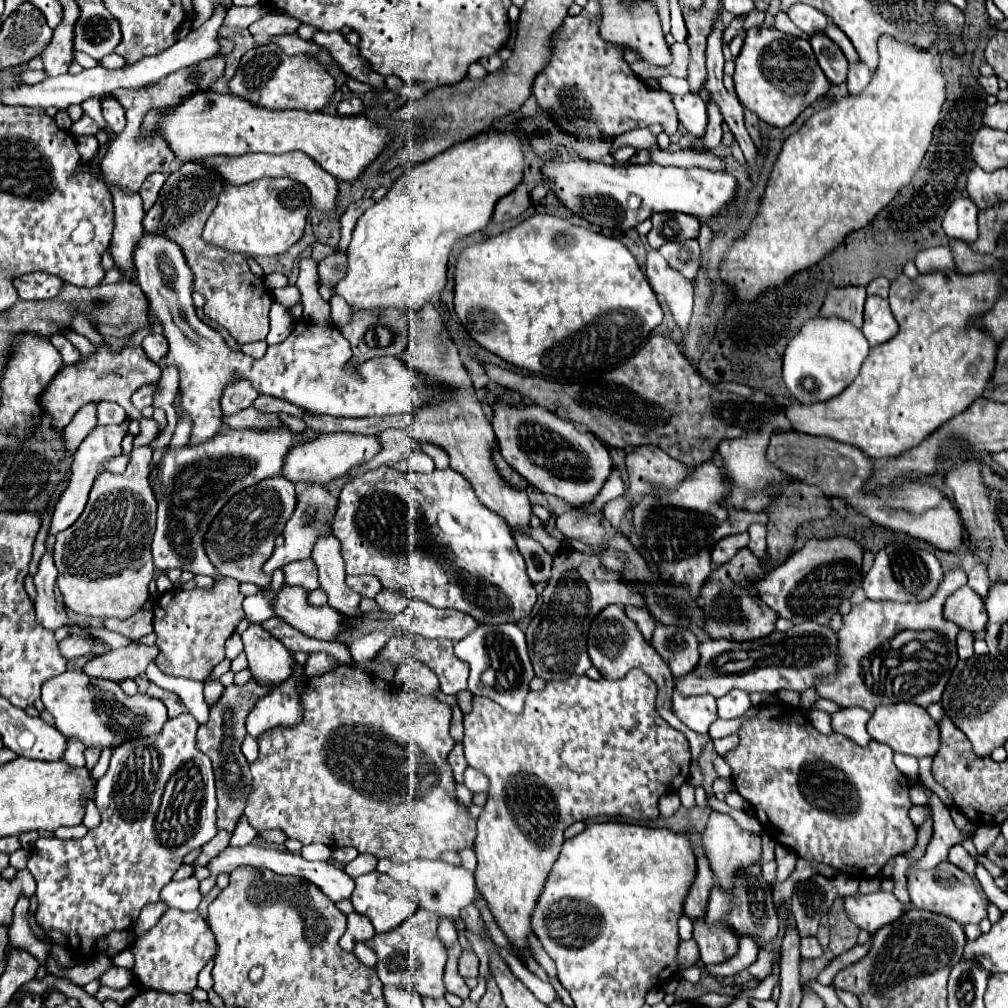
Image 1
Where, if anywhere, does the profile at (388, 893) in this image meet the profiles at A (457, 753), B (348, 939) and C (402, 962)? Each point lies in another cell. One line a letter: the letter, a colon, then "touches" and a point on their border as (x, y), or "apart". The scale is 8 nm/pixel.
A: apart
B: touches (368, 919)
C: touches (397, 926)

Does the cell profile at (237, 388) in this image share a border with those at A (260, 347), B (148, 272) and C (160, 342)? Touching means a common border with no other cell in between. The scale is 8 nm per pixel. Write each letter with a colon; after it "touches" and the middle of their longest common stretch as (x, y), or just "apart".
A: apart
B: touches (228, 384)
C: apart

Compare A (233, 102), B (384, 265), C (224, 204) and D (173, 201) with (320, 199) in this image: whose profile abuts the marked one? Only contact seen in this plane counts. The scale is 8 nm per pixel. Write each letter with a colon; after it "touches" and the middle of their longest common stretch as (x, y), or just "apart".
A: touches (277, 154)
B: apart
C: touches (276, 177)
D: touches (211, 170)

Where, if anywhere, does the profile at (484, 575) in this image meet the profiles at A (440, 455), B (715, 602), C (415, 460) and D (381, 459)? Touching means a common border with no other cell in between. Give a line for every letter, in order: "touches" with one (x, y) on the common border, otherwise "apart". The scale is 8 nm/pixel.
A: touches (441, 469)
B: apart
C: touches (410, 472)
D: touches (370, 470)

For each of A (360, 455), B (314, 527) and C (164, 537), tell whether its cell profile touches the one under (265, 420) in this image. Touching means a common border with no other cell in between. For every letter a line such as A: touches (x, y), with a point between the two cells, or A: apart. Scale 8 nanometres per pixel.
A: apart
B: apart
C: touches (253, 428)

